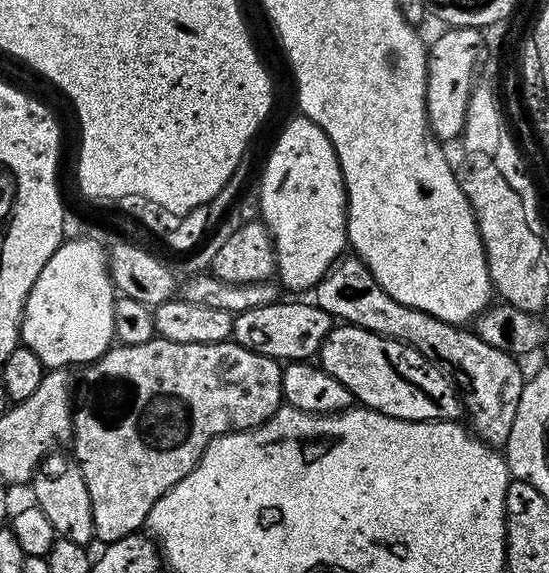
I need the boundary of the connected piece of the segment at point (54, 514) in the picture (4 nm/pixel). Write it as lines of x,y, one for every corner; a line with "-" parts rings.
72,453
46,454
43,461
37,465
37,471
33,473
31,487
33,486
32,501
51,520
51,528
54,535
67,540
75,540
75,544
83,547
94,541
93,513
91,512
91,496
87,492
87,480
83,480
81,465
77,463

